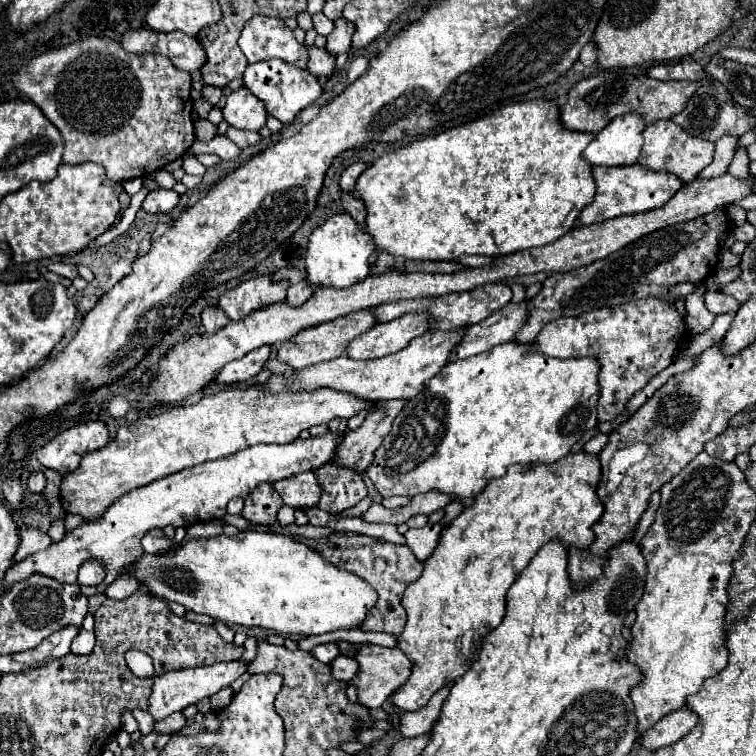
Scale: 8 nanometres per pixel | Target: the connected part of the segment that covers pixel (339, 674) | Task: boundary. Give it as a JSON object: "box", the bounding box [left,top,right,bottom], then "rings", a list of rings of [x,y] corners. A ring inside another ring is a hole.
{"box":[330,656,358,682],"rings":[[[338,656],[330,666],[332,666],[332,676],[336,680],[350,682],[356,676],[356,672],[358,672],[356,658],[348,658],[348,656]]]}

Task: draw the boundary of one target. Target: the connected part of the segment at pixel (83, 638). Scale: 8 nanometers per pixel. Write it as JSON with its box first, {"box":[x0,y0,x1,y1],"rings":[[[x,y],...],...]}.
{"box":[72,630,94,654],"rings":[[[82,630],[72,642],[72,654],[90,654],[94,648],[94,632]]]}

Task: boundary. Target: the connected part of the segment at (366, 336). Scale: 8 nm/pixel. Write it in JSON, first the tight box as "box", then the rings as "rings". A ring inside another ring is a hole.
{"box":[346,312,428,360],"rings":[[[408,312],[390,322],[378,322],[372,330],[360,334],[350,342],[346,354],[356,360],[382,358],[404,348],[412,338],[422,336],[428,330],[428,312]]]}

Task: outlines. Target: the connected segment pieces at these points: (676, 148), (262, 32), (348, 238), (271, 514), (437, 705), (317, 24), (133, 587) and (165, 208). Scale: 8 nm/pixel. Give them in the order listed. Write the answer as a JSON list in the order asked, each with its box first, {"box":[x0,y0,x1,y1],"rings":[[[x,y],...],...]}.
[{"box":[638,120,714,182],"rings":[[[658,120],[644,130],[644,148],[642,148],[638,162],[642,166],[652,168],[652,170],[672,172],[680,180],[690,182],[698,176],[700,170],[704,170],[712,162],[712,158],[714,158],[714,144],[712,142],[690,136],[688,132],[678,128],[672,120]]]},{"box":[238,16,308,68],"rings":[[[254,16],[244,26],[238,46],[250,64],[268,58],[280,58],[296,68],[308,64],[308,50],[296,42],[292,30],[280,18]]]},{"box":[306,212,374,288],"rings":[[[338,212],[310,234],[306,252],[308,280],[314,286],[348,288],[368,276],[370,272],[368,258],[372,252],[374,252],[372,236],[368,236],[368,232],[364,232],[364,228],[356,224],[348,212]]]},{"box":[242,484,282,524],"rings":[[[260,484],[244,498],[242,516],[254,524],[272,524],[276,522],[276,512],[282,508],[280,494],[272,484]]]},{"box":[400,686,450,738],"rings":[[[444,686],[440,688],[424,708],[416,710],[416,712],[406,712],[400,720],[400,732],[404,738],[414,738],[414,736],[420,736],[420,734],[426,734],[432,730],[432,724],[438,720],[440,716],[440,708],[442,708],[442,702],[446,700],[448,692],[450,692],[450,686]]]},{"box":[312,12,334,36],"rings":[[[320,12],[320,14],[314,14],[312,20],[314,20],[314,30],[316,30],[318,34],[322,34],[322,36],[328,36],[328,32],[334,30],[332,20],[328,20],[322,12]]]},{"box":[104,576,140,600],"rings":[[[118,576],[108,588],[106,588],[106,592],[104,592],[104,596],[106,598],[114,598],[114,600],[122,600],[122,598],[128,598],[130,594],[134,594],[134,592],[138,592],[140,590],[140,584],[136,582],[136,580],[132,580],[132,578],[128,578],[128,576]]]},{"box":[142,190,180,214],"rings":[[[156,190],[150,192],[142,204],[142,208],[150,214],[158,214],[158,212],[170,212],[172,208],[176,208],[180,204],[180,194],[174,190]]]}]

